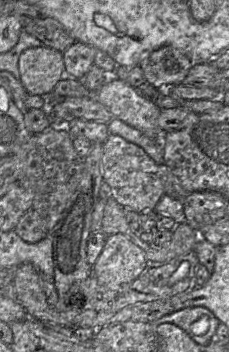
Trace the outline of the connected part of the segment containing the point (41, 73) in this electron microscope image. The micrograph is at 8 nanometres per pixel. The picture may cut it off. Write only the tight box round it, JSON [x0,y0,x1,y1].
[18,46,65,96]

